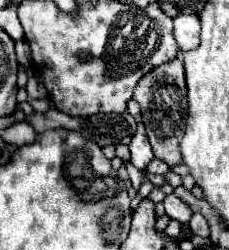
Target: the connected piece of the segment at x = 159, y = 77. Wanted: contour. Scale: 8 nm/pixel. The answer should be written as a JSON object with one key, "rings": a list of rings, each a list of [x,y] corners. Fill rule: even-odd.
{"rings":[[[174,58],[166,64],[150,70],[134,88],[132,96],[142,108],[142,124],[146,126],[148,140],[152,144],[154,156],[164,160],[170,168],[182,162],[178,142],[184,134],[186,118],[188,118],[188,100],[186,100],[186,80],[184,80],[184,62]]]}

